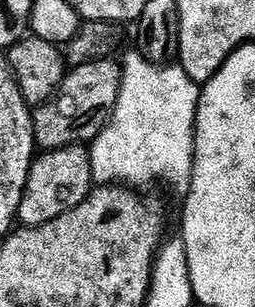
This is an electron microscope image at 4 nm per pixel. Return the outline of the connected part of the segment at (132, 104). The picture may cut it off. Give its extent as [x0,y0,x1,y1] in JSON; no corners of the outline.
[89,52,200,187]

